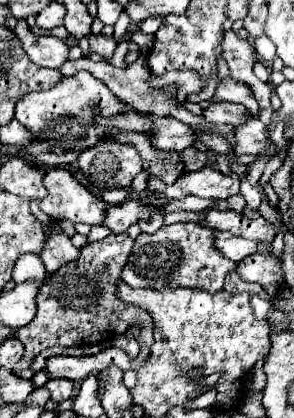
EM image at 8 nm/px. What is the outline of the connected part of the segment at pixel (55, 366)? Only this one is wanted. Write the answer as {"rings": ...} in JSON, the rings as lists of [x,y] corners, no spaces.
{"rings":[[[101,349],[97,355],[91,357],[49,357],[47,359],[47,375],[49,379],[59,379],[59,377],[67,377],[73,381],[81,381],[91,373],[101,373],[105,371],[109,365],[117,365],[123,371],[131,369],[135,359],[129,359],[127,353],[123,349]]]}

